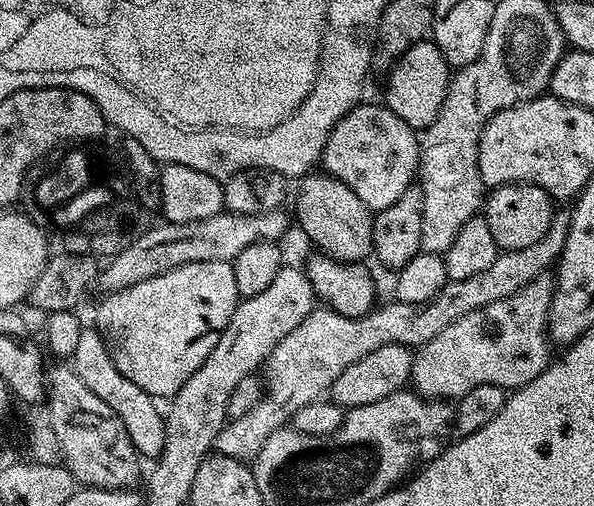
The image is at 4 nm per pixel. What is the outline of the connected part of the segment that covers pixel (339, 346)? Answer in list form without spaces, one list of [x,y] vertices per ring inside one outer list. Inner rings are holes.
[[[555,211],[554,220],[548,226],[544,238],[532,242],[532,246],[524,250],[499,251],[496,262],[492,262],[488,270],[475,274],[473,278],[450,280],[444,290],[440,290],[440,294],[436,294],[436,298],[427,304],[394,300],[375,307],[362,317],[345,317],[329,306],[315,306],[308,318],[304,318],[304,322],[300,322],[300,326],[296,326],[288,338],[281,340],[266,360],[262,400],[252,406],[244,418],[231,420],[222,427],[220,434],[216,434],[213,451],[219,456],[253,462],[256,454],[264,450],[264,442],[268,442],[272,434],[287,427],[302,406],[325,397],[336,378],[340,378],[340,374],[344,374],[352,362],[360,362],[364,354],[372,354],[372,350],[380,350],[380,346],[389,344],[417,350],[423,344],[432,342],[432,338],[436,338],[444,326],[452,326],[456,318],[464,318],[464,314],[472,314],[472,310],[480,310],[480,306],[500,302],[500,298],[508,298],[524,290],[528,282],[555,267],[564,250],[570,218],[569,211]]]

